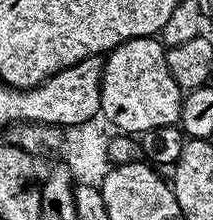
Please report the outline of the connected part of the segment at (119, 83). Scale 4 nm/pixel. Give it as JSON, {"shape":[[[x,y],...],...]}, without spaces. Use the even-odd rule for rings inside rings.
{"shape":[[[156,36],[136,37],[116,45],[105,57],[105,66],[101,76],[101,114],[114,130],[122,134],[140,135],[151,131],[151,127],[167,127],[176,125],[181,119],[181,98],[183,91],[171,79],[171,71],[167,71],[165,58],[166,46],[157,42]]]}

